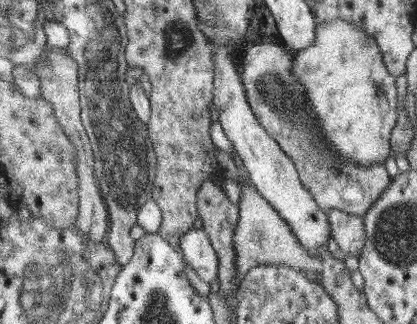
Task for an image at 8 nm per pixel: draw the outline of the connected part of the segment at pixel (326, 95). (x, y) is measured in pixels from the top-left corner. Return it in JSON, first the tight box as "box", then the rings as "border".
{"box":[294,19,396,166],"border":[[[338,19],[330,23],[316,25],[316,39],[306,49],[295,54],[294,75],[305,87],[307,100],[317,118],[321,119],[326,139],[341,153],[343,158],[352,160],[361,166],[384,164],[390,153],[390,138],[396,127],[396,81],[383,60],[383,53],[375,40],[360,26]]]}

